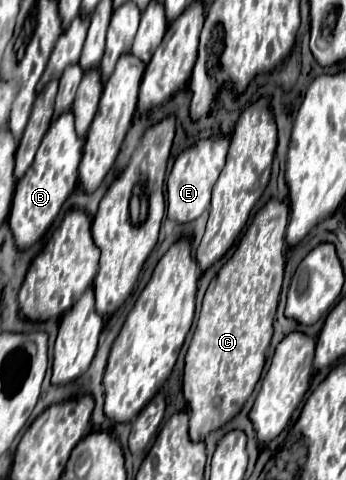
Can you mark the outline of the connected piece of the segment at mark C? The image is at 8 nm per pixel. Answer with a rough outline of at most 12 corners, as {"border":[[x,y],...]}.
{"border":[[287,203],[255,213],[207,287],[185,356],[189,437],[261,377],[284,279]]}

